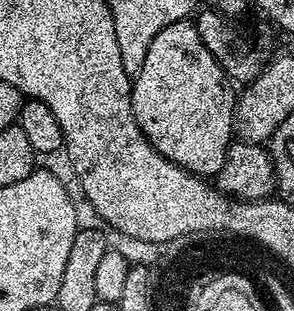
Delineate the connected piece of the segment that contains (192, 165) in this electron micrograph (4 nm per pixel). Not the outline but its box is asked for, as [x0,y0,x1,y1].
[132,19,237,179]

